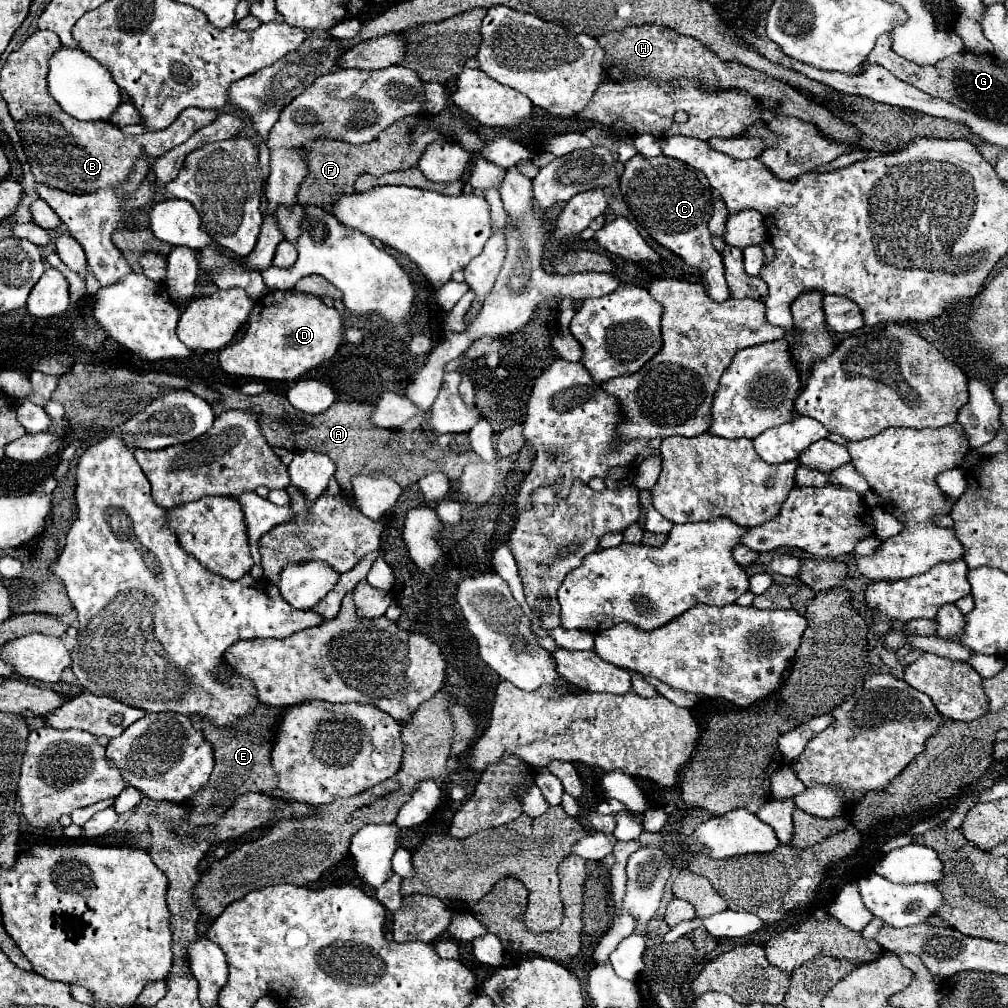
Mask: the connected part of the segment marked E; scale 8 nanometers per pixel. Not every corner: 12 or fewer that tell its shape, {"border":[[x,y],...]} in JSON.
{"border":[[263,704],[237,734],[201,722],[209,782],[183,802],[215,824],[241,794],[277,788],[273,740],[285,708]]}

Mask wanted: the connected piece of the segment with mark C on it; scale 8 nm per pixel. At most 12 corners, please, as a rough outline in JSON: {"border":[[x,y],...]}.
{"border":[[635,154],[619,186],[647,234],[725,300],[699,170]]}

